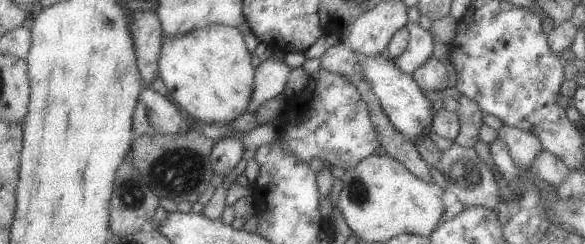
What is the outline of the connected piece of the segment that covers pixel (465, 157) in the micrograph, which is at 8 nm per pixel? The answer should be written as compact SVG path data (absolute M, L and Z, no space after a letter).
M454 143L450 148L440 151L436 168L445 178L448 189L465 206L480 205L496 210L495 206L501 202L498 198L498 188L494 183L494 177L472 147L461 147Z

